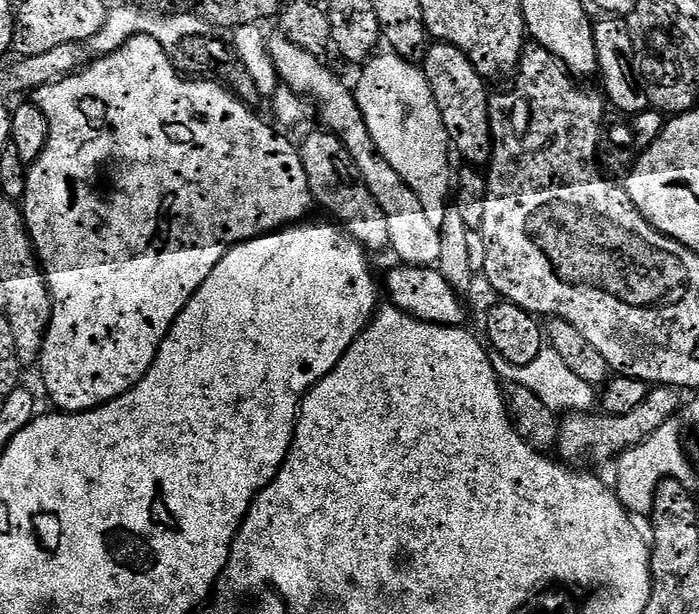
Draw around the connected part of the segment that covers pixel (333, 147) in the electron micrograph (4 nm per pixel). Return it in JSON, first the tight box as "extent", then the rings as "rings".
{"extent":[298,131,392,253],"rings":[[[319,131],[310,133],[305,138],[304,145],[301,143],[298,148],[298,154],[302,158],[300,167],[306,170],[313,201],[319,207],[321,204],[330,215],[337,216],[332,218],[339,221],[344,231],[363,245],[369,253],[387,253],[392,243],[390,226],[386,223],[386,214],[382,214],[382,206],[374,202],[374,194],[370,194],[360,171],[356,169],[356,163],[348,147],[333,132]]]}

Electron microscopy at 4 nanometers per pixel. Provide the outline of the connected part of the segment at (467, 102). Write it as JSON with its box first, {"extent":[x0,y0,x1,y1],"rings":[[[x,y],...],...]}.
{"extent":[422,43,492,166],"rings":[[[433,43],[422,57],[422,67],[432,87],[451,147],[465,156],[472,166],[484,166],[492,158],[492,126],[488,122],[490,92],[484,89],[486,80],[462,50],[453,44]]]}

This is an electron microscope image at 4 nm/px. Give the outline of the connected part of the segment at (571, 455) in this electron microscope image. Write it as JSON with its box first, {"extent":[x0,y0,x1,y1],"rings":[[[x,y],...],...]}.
{"extent":[558,386,682,462],"rings":[[[656,386],[649,391],[646,402],[642,402],[642,406],[630,410],[630,414],[625,416],[609,416],[607,414],[599,414],[600,416],[592,416],[596,414],[565,415],[559,421],[558,453],[560,452],[561,456],[559,459],[564,462],[572,462],[568,460],[584,460],[587,456],[593,456],[594,459],[600,460],[599,462],[615,461],[621,452],[646,442],[646,438],[650,438],[650,434],[654,434],[654,430],[658,430],[662,425],[669,423],[675,417],[672,415],[680,408],[680,396],[682,396],[681,389]]]}

